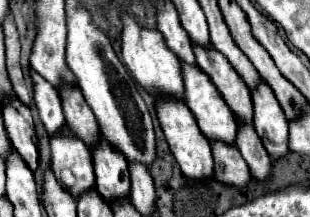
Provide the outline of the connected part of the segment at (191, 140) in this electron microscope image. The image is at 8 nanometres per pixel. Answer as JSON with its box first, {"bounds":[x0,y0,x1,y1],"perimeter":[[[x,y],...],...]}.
{"bounds":[157,100,213,180],"perimeter":[[[159,100],[157,102],[157,116],[161,122],[161,128],[165,132],[167,144],[181,168],[181,174],[189,180],[209,180],[213,176],[213,156],[211,156],[211,144],[201,134],[195,116],[191,110],[183,104],[183,100]]]}

